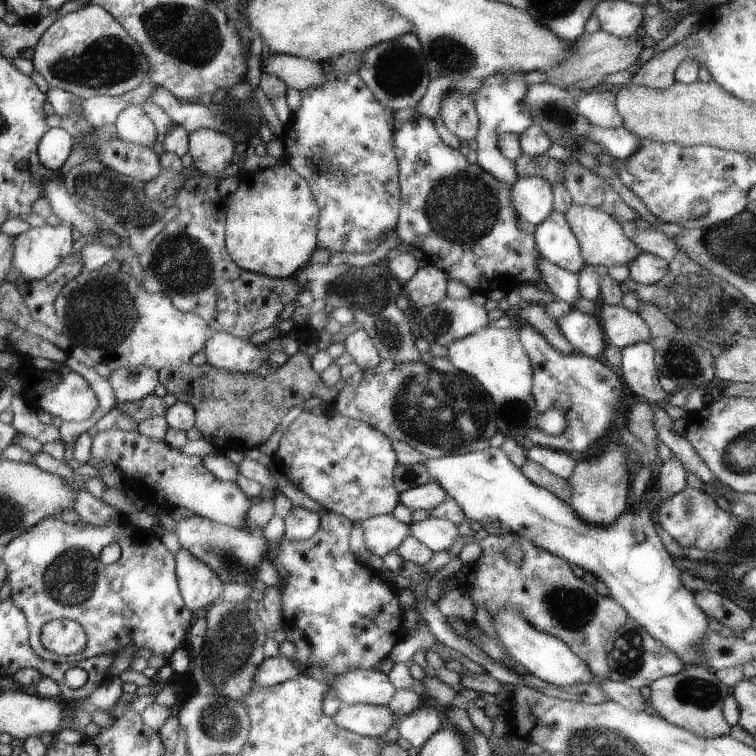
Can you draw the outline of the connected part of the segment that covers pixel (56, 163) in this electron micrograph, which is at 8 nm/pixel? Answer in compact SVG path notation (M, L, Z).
M54 127L42 138L38 146L38 159L45 167L57 171L63 168L66 159L74 150L73 133Z

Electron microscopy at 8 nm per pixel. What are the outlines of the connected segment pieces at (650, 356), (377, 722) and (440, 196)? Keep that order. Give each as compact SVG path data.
M636 343L622 350L623 382L628 391L640 398L646 398L649 404L658 405L666 398L666 392L658 384L658 363L655 361L655 347L651 343Z
M364 703L341 705L331 717L346 730L374 738L395 726L397 721L388 707Z
M422 115L395 128L393 146L399 161L402 209L394 234L423 262L434 265L449 279L465 284L474 293L486 296L496 289L509 293L524 283L541 281L542 271L537 267L540 254L535 235L526 234L516 226L518 216L511 199L512 185L498 182L476 163L468 162L459 150L448 147L436 130L434 120Z

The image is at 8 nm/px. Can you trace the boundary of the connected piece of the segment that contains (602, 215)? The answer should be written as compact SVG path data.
M572 202L566 215L567 221L579 241L579 246L582 247L582 255L586 266L598 267L602 265L608 268L612 265L628 264L638 256L639 247L624 234L622 227L606 211L598 207Z

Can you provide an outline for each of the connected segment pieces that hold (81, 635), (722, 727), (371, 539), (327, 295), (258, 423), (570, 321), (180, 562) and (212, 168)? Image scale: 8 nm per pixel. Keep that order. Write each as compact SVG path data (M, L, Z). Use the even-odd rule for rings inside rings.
M52 620L43 626L42 644L48 652L67 657L85 649L87 634L79 622Z
M686 665L678 674L660 677L652 682L648 701L659 716L667 719L669 723L673 723L692 734L711 739L730 735L730 726L722 716L722 702L724 702L726 696L729 696L728 690L726 690L726 686L720 682L716 674L712 672L712 668L702 665Z
M392 513L359 521L369 552L379 561L385 554L396 551L410 536L411 527L396 519Z
M387 258L369 264L367 267L353 268L350 265L332 265L313 262L303 266L295 276L301 292L310 292L312 296L324 298L335 309L346 307L353 312L353 320L358 320L362 328L370 335L382 361L389 360L396 364L422 362L416 347L416 337L410 330L411 323L404 313L396 307L396 299L403 292L400 284L389 271Z
M296 353L279 366L276 372L270 372L266 377L258 374L233 373L217 369L212 365L194 365L186 363L180 368L164 368L159 371L159 382L164 384L170 394L178 401L186 402L195 407L195 426L207 441L216 446L220 453L227 449L246 450L259 447L267 441L288 410L296 404L306 402L309 398L321 398L324 404L330 406L339 393L340 386L328 387L322 383L320 375L312 368L311 359L304 353Z
M573 308L570 314L556 320L576 352L601 359L607 342L600 318Z
M181 547L174 555L177 562L179 586L182 589L186 605L192 609L193 613L200 615L202 614L202 608L210 607L210 604L214 604L216 598L220 598L220 594L222 594L222 578L220 578L218 572L212 570L212 567L196 558L191 551L186 550L184 547Z
M198 129L189 133L188 152L194 166L205 176L222 172L234 158L234 141L214 129Z

